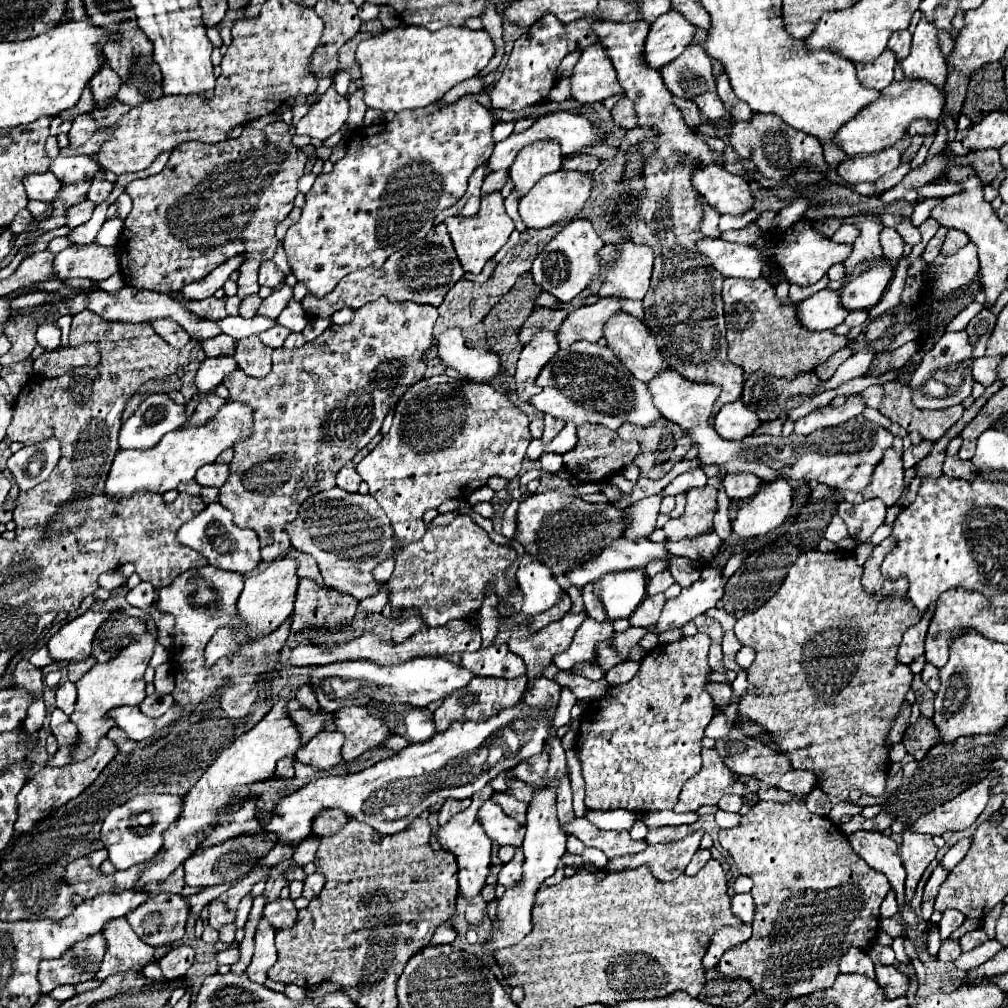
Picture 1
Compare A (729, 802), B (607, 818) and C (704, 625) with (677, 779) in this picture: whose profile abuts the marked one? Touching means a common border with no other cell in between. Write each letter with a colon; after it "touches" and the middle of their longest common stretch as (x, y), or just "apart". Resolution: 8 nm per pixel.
A: apart
B: touches (614, 809)
C: touches (707, 635)

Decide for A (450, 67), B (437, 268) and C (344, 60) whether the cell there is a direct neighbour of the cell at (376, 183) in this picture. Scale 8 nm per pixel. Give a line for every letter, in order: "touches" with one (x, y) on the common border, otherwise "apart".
A: touches (420, 107)
B: touches (371, 266)
C: apart

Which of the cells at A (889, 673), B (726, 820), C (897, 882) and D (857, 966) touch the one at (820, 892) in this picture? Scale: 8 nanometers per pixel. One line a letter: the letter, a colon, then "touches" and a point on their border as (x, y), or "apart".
A: touches (806, 769)
B: touches (733, 826)
C: touches (867, 862)
D: touches (843, 954)

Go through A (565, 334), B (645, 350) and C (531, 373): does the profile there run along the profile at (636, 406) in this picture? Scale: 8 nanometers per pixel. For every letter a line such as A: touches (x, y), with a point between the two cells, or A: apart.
A: touches (578, 341)
B: touches (625, 365)
C: touches (539, 374)

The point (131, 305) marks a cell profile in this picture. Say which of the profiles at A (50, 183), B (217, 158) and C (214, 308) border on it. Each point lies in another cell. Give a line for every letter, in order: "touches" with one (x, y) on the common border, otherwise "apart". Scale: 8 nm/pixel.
A: apart
B: touches (145, 290)
C: touches (196, 313)

